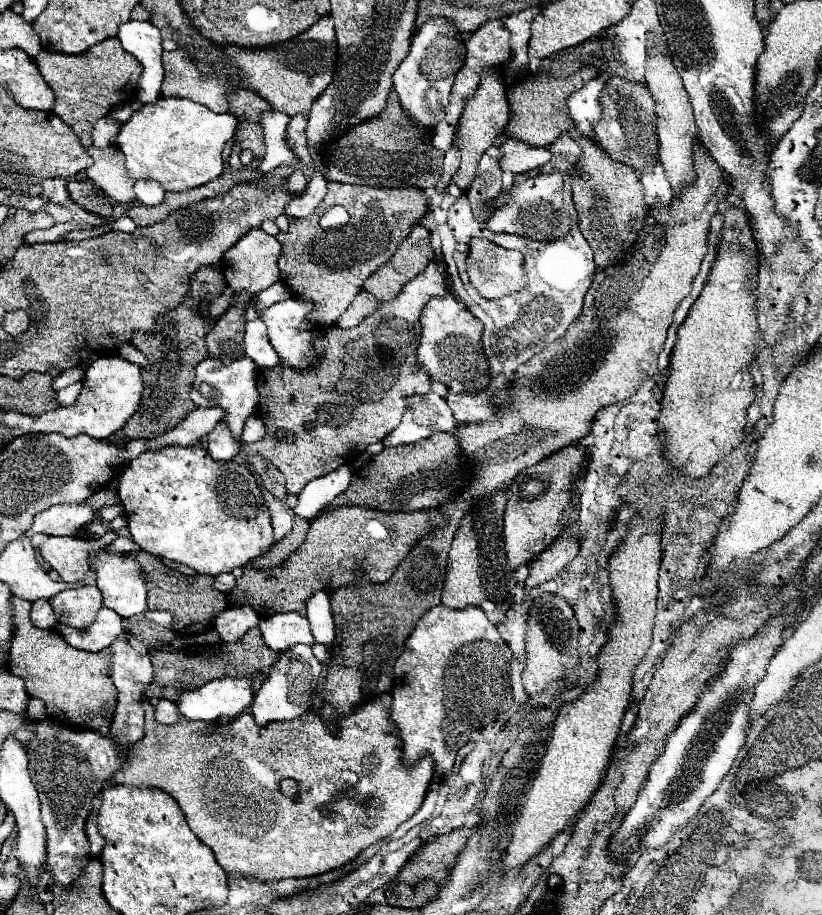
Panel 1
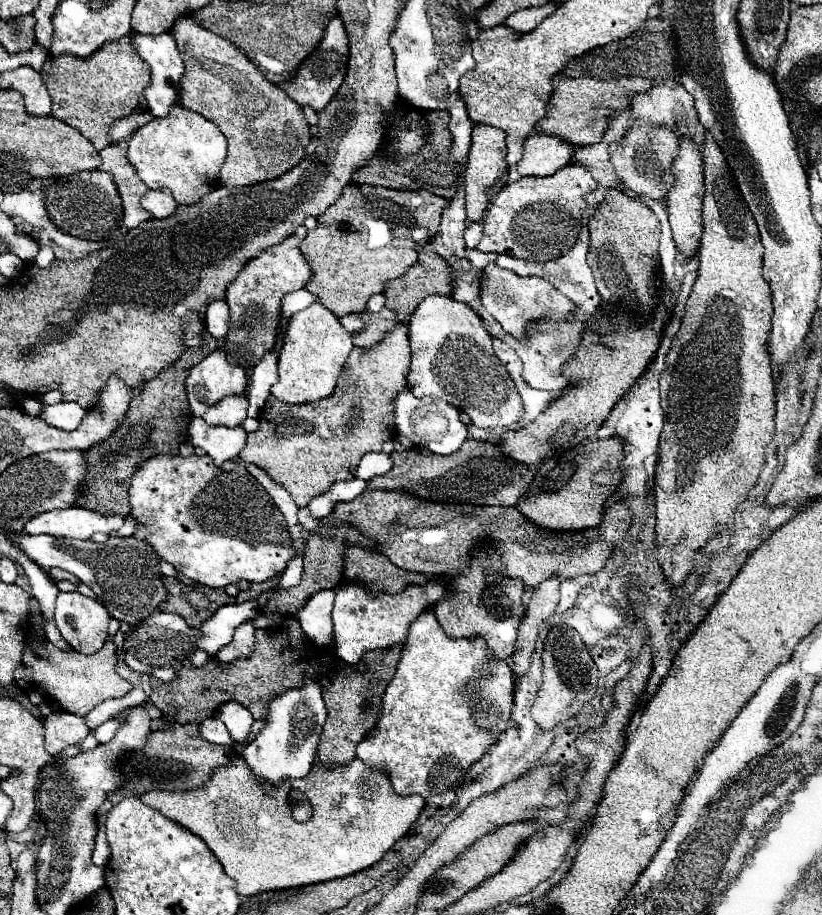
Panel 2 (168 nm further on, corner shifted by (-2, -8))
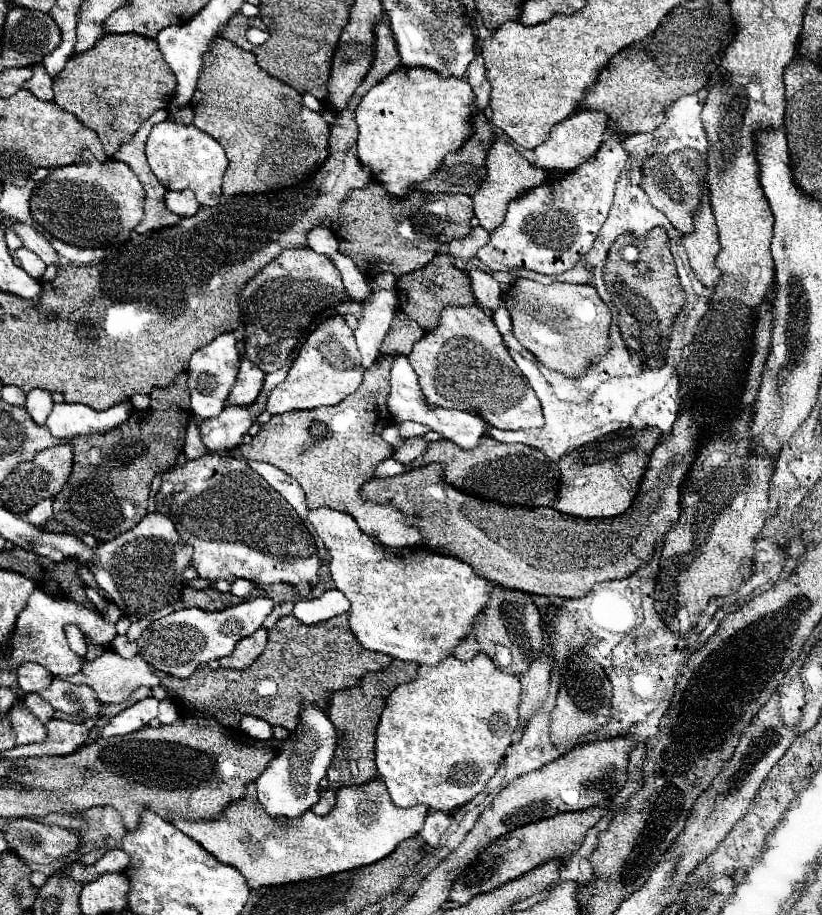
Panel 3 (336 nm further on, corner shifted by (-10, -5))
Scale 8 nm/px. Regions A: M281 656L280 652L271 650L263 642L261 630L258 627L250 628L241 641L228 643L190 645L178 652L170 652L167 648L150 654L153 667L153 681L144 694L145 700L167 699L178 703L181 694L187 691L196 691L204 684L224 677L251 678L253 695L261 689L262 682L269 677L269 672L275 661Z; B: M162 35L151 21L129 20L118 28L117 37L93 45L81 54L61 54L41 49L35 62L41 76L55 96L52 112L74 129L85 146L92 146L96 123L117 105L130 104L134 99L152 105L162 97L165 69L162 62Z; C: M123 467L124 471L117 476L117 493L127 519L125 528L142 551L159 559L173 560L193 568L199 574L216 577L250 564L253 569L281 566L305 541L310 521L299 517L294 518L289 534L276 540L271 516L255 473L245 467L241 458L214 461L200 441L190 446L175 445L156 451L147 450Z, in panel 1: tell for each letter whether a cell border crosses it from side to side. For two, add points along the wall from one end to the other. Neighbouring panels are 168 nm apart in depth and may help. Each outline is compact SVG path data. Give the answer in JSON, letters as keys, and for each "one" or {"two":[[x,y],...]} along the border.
{"A":"one","B":{"two":[[118,37],[121,46],[142,67],[136,81],[136,98]]},"C":{"two":[[277,540],[264,553],[251,564]]}}

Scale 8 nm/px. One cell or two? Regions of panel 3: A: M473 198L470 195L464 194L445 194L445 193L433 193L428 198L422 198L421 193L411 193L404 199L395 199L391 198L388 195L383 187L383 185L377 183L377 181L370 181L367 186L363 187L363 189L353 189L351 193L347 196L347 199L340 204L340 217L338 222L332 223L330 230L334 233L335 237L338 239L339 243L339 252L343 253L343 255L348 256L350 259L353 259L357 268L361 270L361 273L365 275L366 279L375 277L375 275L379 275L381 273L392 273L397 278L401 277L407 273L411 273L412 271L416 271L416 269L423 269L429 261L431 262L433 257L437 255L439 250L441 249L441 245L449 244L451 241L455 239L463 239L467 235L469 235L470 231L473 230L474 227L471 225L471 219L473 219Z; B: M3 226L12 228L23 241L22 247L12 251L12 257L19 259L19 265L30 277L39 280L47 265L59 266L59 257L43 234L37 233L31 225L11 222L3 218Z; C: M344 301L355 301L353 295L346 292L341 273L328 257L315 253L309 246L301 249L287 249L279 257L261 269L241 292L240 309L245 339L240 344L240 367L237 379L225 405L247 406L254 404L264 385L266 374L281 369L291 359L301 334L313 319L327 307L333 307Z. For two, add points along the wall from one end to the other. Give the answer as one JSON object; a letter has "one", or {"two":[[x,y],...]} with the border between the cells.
{"A":"one","B":{"two":[[22,246],[24,245],[29,248],[46,265]]},"C":{"two":[[241,353],[243,352],[265,374]]}}

